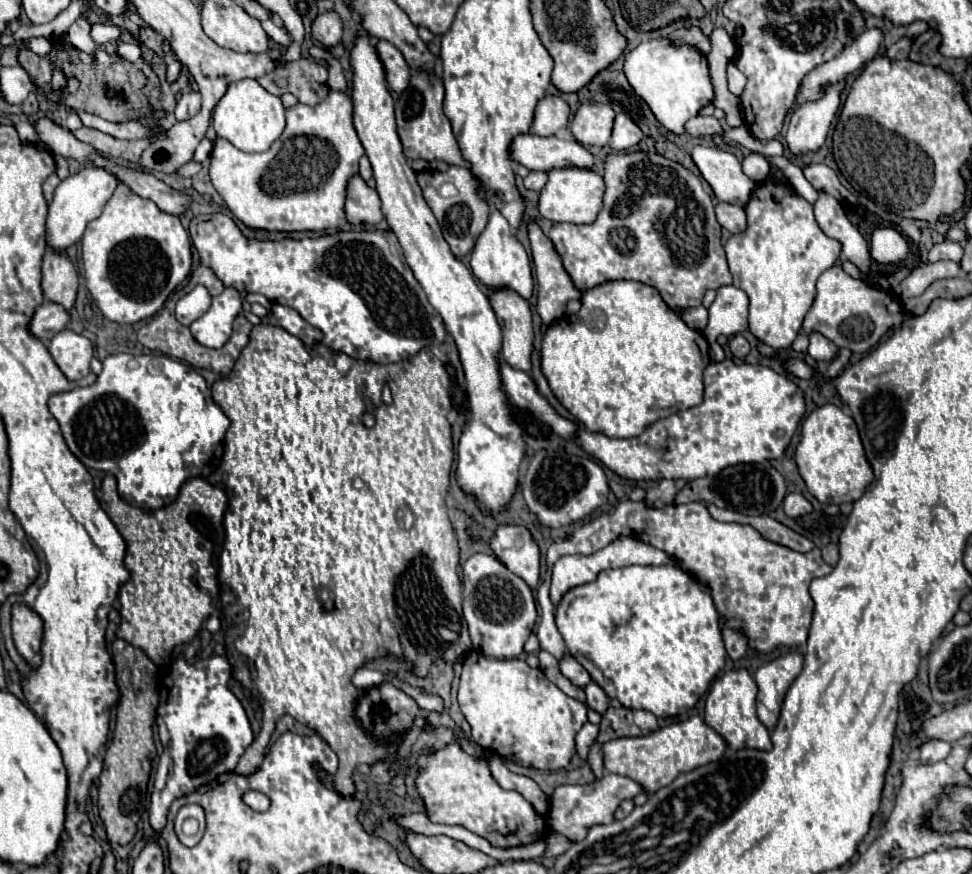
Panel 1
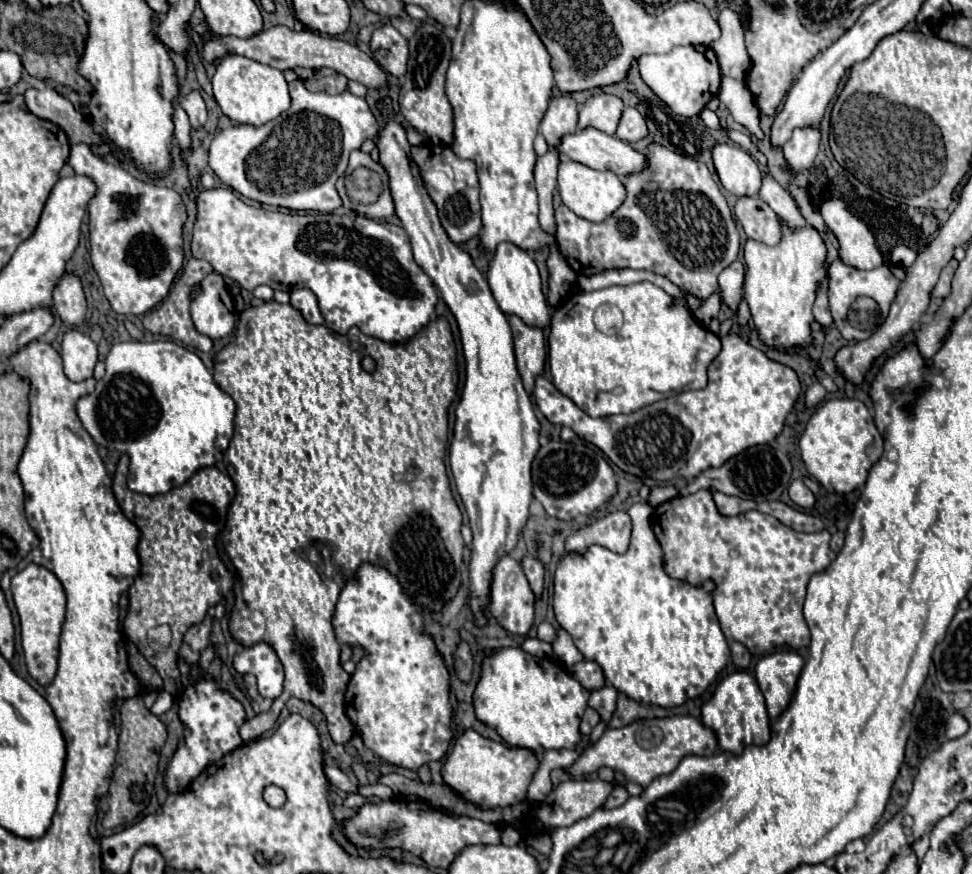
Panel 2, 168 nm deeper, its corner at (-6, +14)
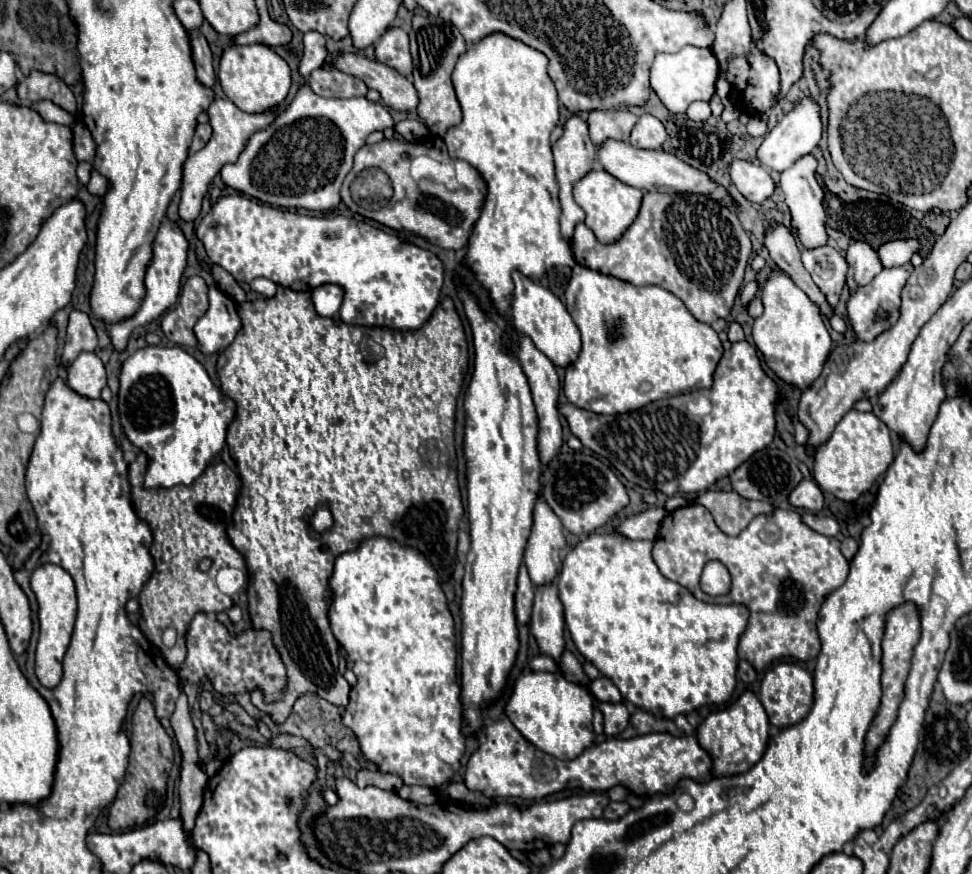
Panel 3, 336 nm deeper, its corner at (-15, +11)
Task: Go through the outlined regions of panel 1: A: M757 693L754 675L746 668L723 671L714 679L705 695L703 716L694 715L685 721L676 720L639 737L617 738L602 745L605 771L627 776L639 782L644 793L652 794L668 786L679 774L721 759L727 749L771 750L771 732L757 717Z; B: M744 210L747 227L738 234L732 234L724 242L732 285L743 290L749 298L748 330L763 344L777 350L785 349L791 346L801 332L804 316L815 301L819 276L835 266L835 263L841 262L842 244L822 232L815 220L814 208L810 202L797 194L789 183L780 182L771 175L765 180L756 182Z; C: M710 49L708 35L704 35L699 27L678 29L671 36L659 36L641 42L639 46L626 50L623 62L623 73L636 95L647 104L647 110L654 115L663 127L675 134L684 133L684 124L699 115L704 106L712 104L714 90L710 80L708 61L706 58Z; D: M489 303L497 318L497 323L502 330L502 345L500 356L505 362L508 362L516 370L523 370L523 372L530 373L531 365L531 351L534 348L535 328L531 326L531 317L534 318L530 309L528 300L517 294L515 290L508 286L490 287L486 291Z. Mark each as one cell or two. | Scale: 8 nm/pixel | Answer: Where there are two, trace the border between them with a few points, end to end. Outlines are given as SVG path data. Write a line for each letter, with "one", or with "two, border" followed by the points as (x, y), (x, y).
A: two, border (703, 716), (704, 721), (726, 741), (730, 748)
B: one
C: two, border (670, 36), (674, 39), (691, 43), (705, 55)
D: one

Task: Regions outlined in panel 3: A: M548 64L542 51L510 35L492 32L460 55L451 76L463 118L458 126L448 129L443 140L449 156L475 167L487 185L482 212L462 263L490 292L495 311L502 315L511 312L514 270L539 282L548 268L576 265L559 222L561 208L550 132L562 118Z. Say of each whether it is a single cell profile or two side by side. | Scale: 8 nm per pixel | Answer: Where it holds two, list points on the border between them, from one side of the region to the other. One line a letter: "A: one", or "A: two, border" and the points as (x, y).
A: one

